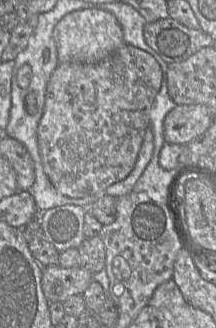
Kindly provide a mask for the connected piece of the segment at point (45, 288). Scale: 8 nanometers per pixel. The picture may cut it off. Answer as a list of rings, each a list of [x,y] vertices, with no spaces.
[[[60,265],[43,267],[42,291],[48,302],[64,302],[73,295],[83,295],[93,274],[77,266],[64,268]]]

